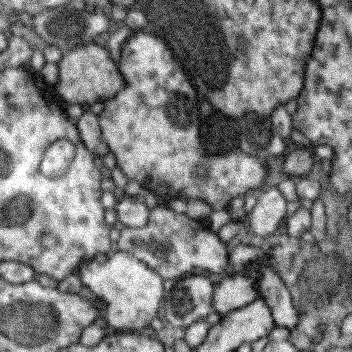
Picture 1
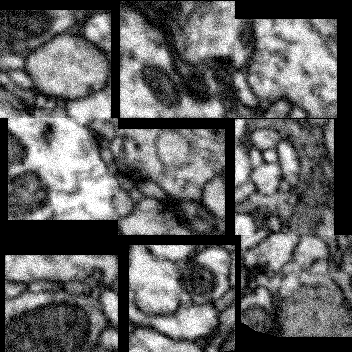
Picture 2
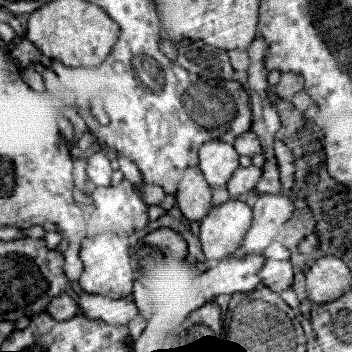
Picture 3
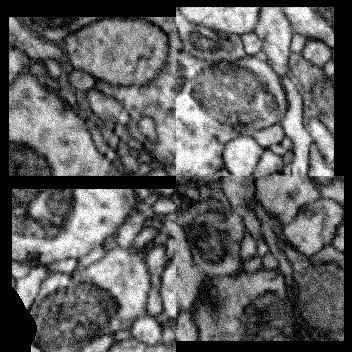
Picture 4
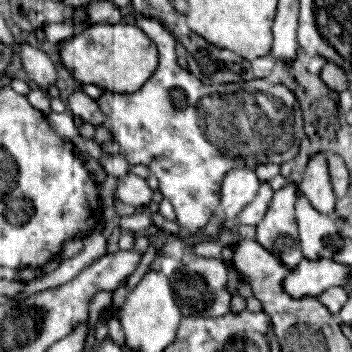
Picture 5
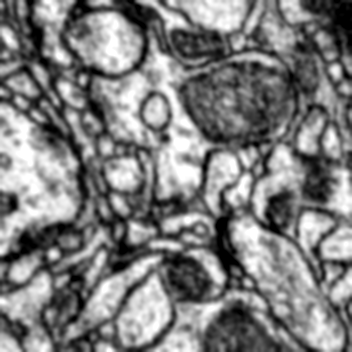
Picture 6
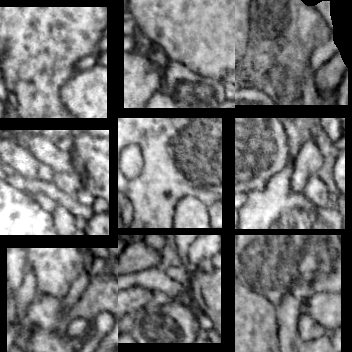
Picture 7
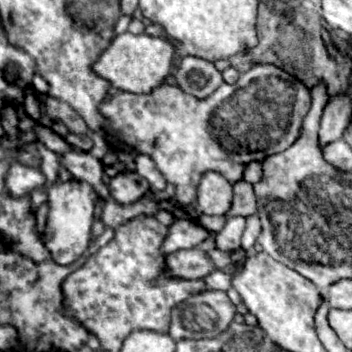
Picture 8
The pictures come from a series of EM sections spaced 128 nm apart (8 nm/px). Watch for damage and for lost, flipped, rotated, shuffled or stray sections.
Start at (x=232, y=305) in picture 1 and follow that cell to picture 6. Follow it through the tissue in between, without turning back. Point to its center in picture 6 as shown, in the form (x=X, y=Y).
(x=292, y=184)

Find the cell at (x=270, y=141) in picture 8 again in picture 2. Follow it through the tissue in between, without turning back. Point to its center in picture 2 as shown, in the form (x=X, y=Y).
(x=135, y=113)

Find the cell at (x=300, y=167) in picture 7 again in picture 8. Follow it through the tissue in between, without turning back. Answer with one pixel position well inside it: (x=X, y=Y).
(x=335, y=119)

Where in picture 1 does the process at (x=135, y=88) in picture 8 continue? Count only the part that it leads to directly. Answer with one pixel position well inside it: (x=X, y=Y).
(x=88, y=74)

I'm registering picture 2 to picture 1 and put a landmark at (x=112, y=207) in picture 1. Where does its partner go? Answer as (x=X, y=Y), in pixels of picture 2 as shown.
(x=111, y=172)

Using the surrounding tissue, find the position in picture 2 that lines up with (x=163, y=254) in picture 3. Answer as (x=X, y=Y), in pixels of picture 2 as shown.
(x=214, y=273)

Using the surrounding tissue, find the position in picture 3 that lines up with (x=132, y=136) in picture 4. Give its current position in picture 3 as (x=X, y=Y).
(x=82, y=115)

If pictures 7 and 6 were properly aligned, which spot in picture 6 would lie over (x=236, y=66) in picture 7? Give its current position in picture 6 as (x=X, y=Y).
(x=249, y=21)

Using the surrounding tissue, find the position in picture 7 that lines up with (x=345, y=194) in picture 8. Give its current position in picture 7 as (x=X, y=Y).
(x=325, y=221)

